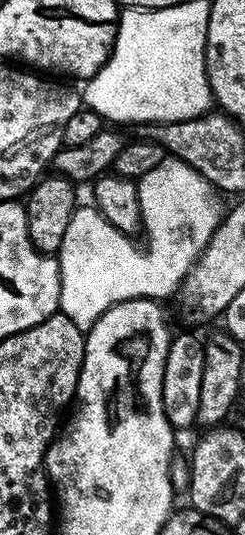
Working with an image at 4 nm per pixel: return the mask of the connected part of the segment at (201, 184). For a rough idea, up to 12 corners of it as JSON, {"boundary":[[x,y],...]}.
{"boundary":[[177,157],[137,181],[145,253],[73,210],[60,312],[172,298],[223,209]]}

